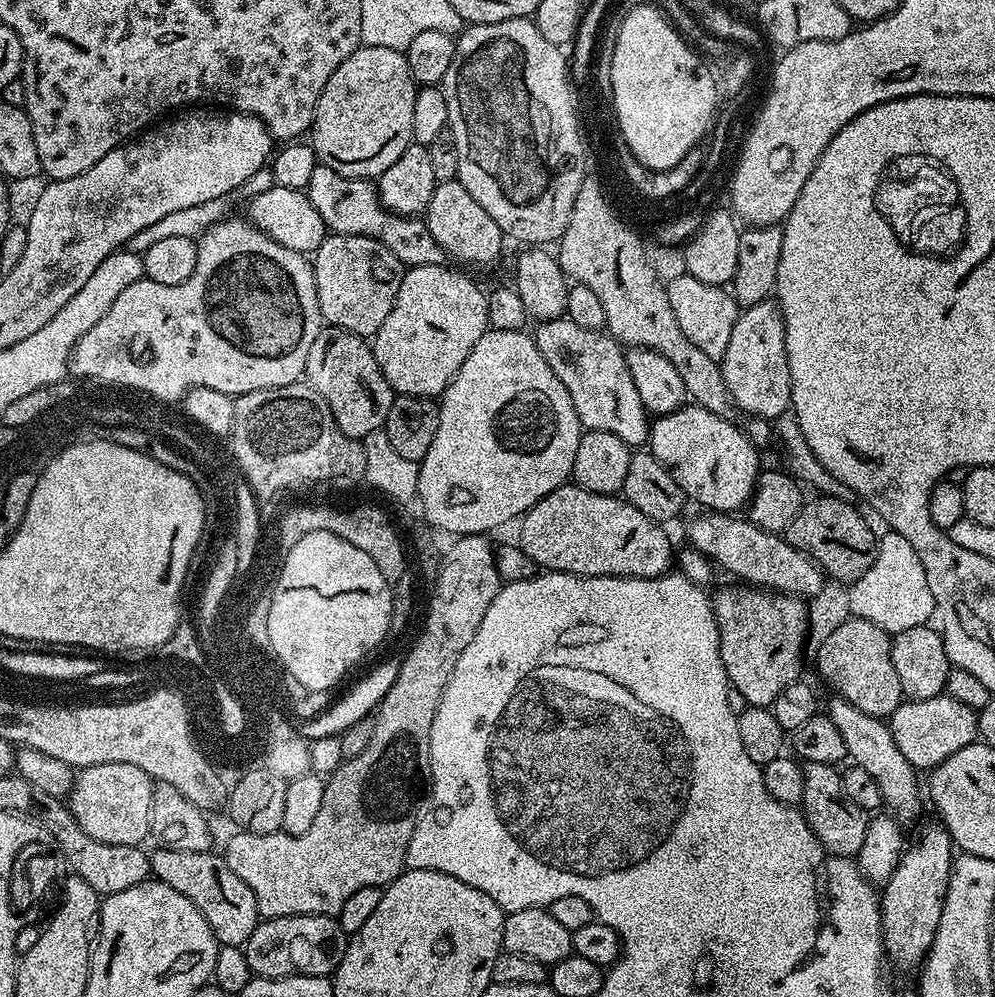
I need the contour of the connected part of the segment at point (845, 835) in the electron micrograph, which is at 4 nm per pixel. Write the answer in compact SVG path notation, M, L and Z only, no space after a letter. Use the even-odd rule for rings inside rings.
M818 763L803 765L804 802L802 811L810 830L819 838L820 844L831 856L857 857L866 836L869 813L860 806L855 806L846 798L841 771L832 764Z

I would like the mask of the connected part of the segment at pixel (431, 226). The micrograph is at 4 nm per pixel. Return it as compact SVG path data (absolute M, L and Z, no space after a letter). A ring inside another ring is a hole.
M457 178L441 180L437 183L434 194L428 203L426 223L430 234L434 234L434 242L442 246L442 250L452 259L461 260L464 264L473 264L476 268L488 268L500 256L506 245L506 237L501 232L498 222L478 206L478 202L470 195L470 190L462 186Z

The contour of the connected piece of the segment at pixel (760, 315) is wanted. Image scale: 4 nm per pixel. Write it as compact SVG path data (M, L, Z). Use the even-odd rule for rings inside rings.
M769 298L743 309L730 330L730 346L718 362L720 373L732 395L732 403L752 418L774 422L792 403L790 362L786 358L786 330L780 305Z

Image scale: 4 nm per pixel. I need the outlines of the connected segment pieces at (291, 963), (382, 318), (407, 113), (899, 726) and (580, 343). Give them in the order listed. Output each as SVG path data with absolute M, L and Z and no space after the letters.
M274 916L261 919L254 934L243 944L246 962L257 977L277 980L283 976L327 976L331 977L342 962L348 936L340 929L339 919L331 916Z
M325 235L320 248L314 254L314 278L318 290L320 319L325 325L352 332L355 336L375 337L386 322L386 314L394 310L398 298L398 286L406 271L381 240L365 236Z
M362 46L330 74L330 82L318 98L316 113L310 129L310 143L316 152L316 159L321 164L338 170L346 178L372 180L379 178L398 158L402 150L413 143L412 127L414 126L414 98L418 85L410 74L408 57L404 52L395 52L386 46Z
M947 694L925 700L905 699L892 711L887 726L894 734L894 742L898 745L898 750L902 750L906 762L910 762L917 770L923 770L923 768L931 770L942 762L946 762L946 758L950 758L950 754L958 754L958 750L973 744L978 736L978 712L977 709L970 706L962 706L962 702L950 698Z
M567 318L546 320L534 332L542 358L558 374L581 425L590 432L605 432L622 438L629 446L644 446L648 443L650 414L638 398L634 378L630 378L630 366L626 366L625 349L607 331L582 330Z

